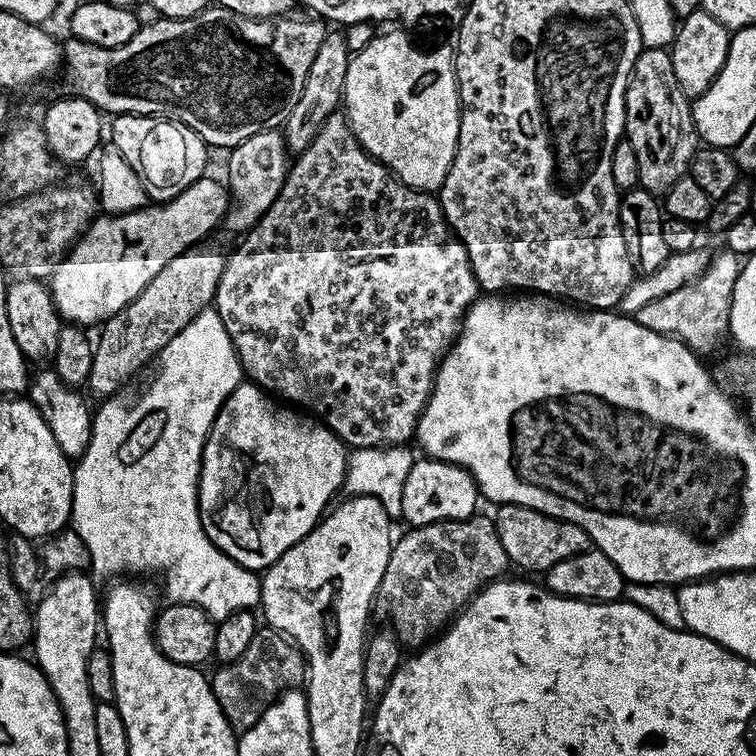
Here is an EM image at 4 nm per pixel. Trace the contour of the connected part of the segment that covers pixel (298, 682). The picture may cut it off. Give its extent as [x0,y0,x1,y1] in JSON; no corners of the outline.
[210,626,306,734]

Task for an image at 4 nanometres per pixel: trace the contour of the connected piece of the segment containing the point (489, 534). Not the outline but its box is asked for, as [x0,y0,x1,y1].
[374,514,510,650]

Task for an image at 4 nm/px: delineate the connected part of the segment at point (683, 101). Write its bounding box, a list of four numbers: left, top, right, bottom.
[624,48,698,198]

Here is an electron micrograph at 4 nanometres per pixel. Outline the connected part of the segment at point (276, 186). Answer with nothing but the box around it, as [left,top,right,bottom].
[226,131,290,233]

